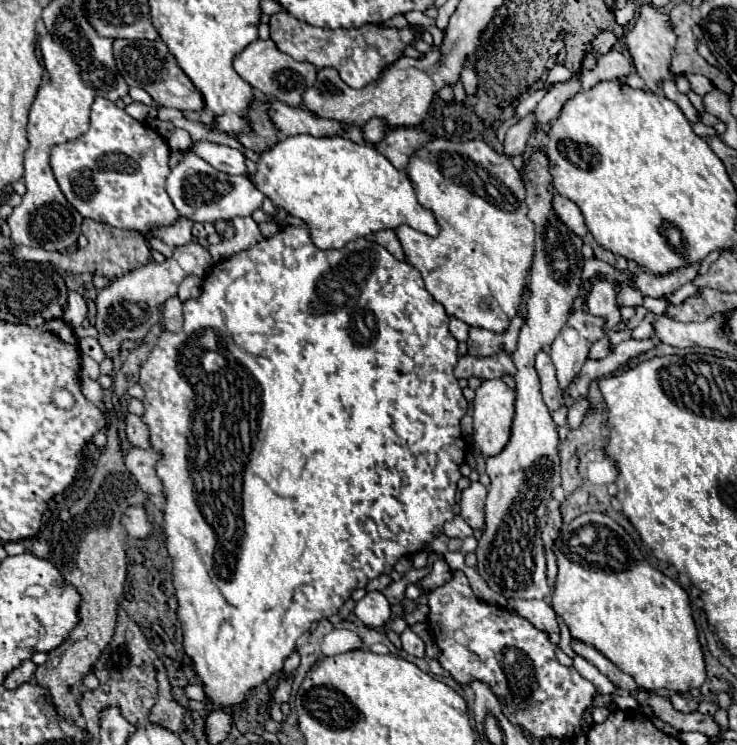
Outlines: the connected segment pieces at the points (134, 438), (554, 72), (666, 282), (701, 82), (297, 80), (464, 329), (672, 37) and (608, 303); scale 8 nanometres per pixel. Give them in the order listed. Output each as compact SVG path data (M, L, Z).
M128 415L126 417L126 439L134 445L134 447L142 447L142 449L150 449L150 441L148 441L148 429L142 423L142 419L138 415Z
M558 61L558 63L548 71L548 75L546 75L546 79L544 79L544 85L550 85L550 83L554 83L554 81L566 81L568 77L570 77L570 71L564 69L564 65Z
M690 263L678 269L672 269L666 275L654 275L654 273L640 273L634 281L634 287L642 291L642 295L648 297L662 297L666 293L678 291L684 283L690 283L698 275L700 263Z
M698 75L698 81L696 81L696 77L688 77L688 79L692 79L692 89L698 95L706 95L706 93L710 93L714 89L714 85L704 75Z
M256 39L242 53L238 53L234 59L234 71L244 81L248 81L248 85L252 85L254 89L258 89L264 95L270 95L278 101L284 101L286 105L292 105L292 107L300 107L302 91L316 81L316 67L312 63L298 63L292 57L288 57L286 53L280 53L272 39L268 39L268 41Z
M450 317L450 321L448 321L448 325L450 325L450 333L458 339L458 341L466 341L468 339L468 325L466 323L462 323L460 319L456 319L456 317Z
M642 5L640 17L638 17L634 29L626 31L626 35L624 35L624 43L634 59L636 73L646 81L648 91L656 91L658 81L662 81L662 79L674 79L674 75L668 71L668 65L670 65L672 49L676 45L676 33L672 29L672 21L666 11L656 9L654 5Z
M606 277L596 279L586 295L586 305L590 307L592 315L600 315L606 319L606 329L618 331L624 327L620 321L620 309L616 309L616 291L614 283Z

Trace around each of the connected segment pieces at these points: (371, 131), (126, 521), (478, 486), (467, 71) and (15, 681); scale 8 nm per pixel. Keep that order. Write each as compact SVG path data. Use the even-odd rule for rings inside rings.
M370 119L366 123L366 127L364 127L364 141L372 143L372 145L380 143L382 137L384 137L384 131L386 131L386 127L384 127L384 123L380 119Z
M128 507L122 517L122 525L130 537L138 537L138 539L146 539L152 531L152 525L148 523L142 507Z
M470 483L462 491L460 501L460 517L472 527L472 529L484 529L484 499L486 499L486 487L482 483Z
M464 67L464 69L462 69L462 75L460 75L460 81L462 81L462 85L464 85L464 89L466 89L468 95L472 95L472 93L476 91L478 81L476 81L476 73L474 73L474 69Z
M24 661L18 669L14 669L8 677L6 677L6 681L4 681L4 687L6 689L16 689L16 687L20 687L20 685L24 685L24 683L28 683L30 679L32 679L32 675L34 675L34 671L36 671L36 665L32 663L32 661Z

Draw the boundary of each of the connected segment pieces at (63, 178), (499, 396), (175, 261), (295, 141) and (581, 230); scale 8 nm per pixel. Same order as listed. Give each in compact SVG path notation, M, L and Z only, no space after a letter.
M96 97L90 111L90 129L58 149L52 149L50 167L70 201L88 219L118 229L148 233L160 225L172 225L178 213L164 189L170 173L168 143L146 123L136 121L124 109L104 97Z
M482 381L474 399L474 433L472 445L484 457L494 457L508 445L508 429L512 429L514 391L502 381Z
M190 241L188 245L175 248L170 259L164 263L150 261L146 265L140 265L124 277L118 277L112 285L98 291L96 297L96 319L94 327L98 331L98 343L106 357L116 359L120 355L120 345L124 341L140 341L146 331L158 323L158 317L162 315L162 305L168 297L176 295L180 281L194 273L194 275L206 275L212 269L214 261L210 253L196 241Z
M296 135L278 141L272 149L260 153L256 163L256 173L248 179L260 189L276 207L286 209L292 217L304 221L310 231L310 237L318 249L338 249L348 241L358 237L368 237L380 229L396 229L398 225L410 225L416 231L426 235L438 235L438 225L430 211L422 209L416 201L416 193L406 173L400 173L382 157L374 147L356 145L342 137L312 137Z
M556 193L552 199L552 209L554 209L556 217L560 217L560 221L564 221L564 225L578 237L583 238L588 233L584 217L576 203L572 203L570 199L564 199L562 195Z

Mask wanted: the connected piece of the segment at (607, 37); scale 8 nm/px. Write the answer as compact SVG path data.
M602 31L594 41L592 41L592 47L590 47L590 51L588 53L592 53L592 55L596 55L596 57L600 57L600 55L604 55L604 53L608 53L614 45L616 45L616 35L614 33L610 33L610 31Z

